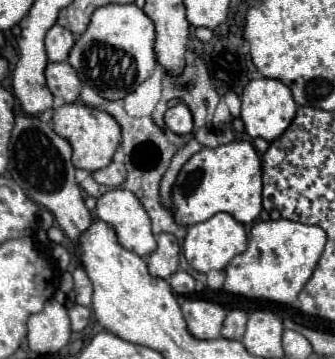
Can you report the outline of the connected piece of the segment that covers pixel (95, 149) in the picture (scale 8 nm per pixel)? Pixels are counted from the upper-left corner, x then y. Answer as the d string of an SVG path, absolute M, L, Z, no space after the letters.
M63 104L61 108L57 108L53 114L53 130L59 136L69 140L69 144L73 148L75 168L83 168L89 172L105 168L111 162L111 158L121 142L121 128L115 122L115 118L97 108L95 108L95 116L93 116L93 108L83 106L83 104Z

